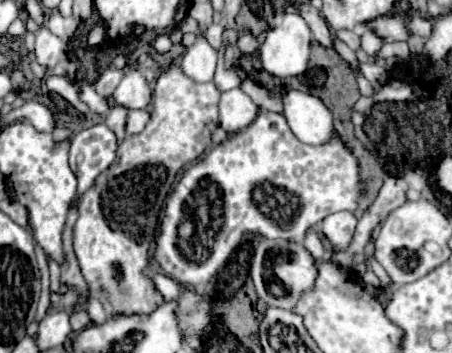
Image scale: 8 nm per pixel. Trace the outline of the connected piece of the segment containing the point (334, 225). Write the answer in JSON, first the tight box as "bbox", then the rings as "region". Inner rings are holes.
{"bbox":[322,211,356,251],"region":[[[350,211],[332,213],[322,221],[322,231],[334,245],[334,251],[342,251],[346,249],[346,245],[350,245],[354,229],[356,229],[356,217]]]}

